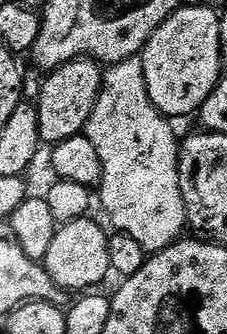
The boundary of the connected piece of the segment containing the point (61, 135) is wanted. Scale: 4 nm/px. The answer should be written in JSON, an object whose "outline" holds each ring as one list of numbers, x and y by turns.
{"outline":[[82,59,54,69,46,77,49,78,41,85,41,94,35,100,35,108,39,115,42,142,52,147,84,134,87,119,91,119,91,111,95,111,95,103,101,94,103,69,96,61]]}

